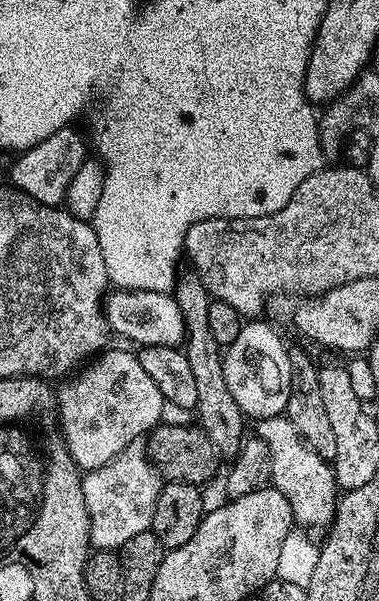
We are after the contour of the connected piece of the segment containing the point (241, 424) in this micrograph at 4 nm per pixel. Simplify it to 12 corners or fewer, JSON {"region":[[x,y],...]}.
{"region":[[196,273],[178,278],[183,350],[195,372],[196,422],[218,456],[236,457],[247,416],[223,377],[211,337],[210,293]]}

